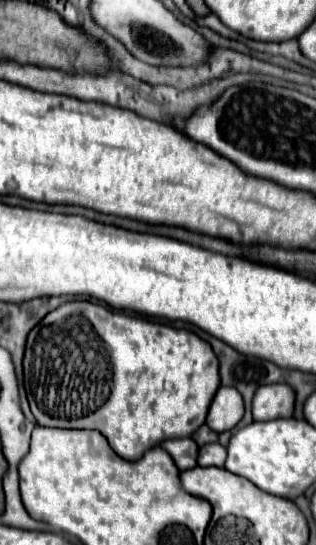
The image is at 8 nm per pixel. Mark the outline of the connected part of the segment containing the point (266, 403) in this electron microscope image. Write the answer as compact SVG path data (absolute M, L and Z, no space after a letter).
M266 384L256 390L252 402L254 420L290 418L294 414L296 394L288 384Z

